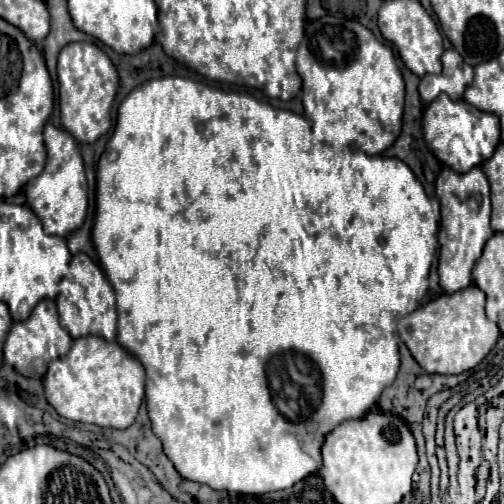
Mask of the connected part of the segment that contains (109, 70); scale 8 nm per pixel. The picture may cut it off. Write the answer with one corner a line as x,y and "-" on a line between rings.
72,42
62,48
58,56
58,100
60,120
66,132
78,142
94,142
108,132
112,118
112,102
118,90
120,78
112,60
92,42

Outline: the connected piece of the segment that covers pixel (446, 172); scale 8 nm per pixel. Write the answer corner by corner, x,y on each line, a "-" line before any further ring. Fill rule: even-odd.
480,166
464,174
454,172
452,168
444,168
436,178
436,196
440,200
442,212
438,232
440,242
438,274
444,292
452,294
472,284
472,268
480,258
486,240
494,234
494,230
490,228
490,184

